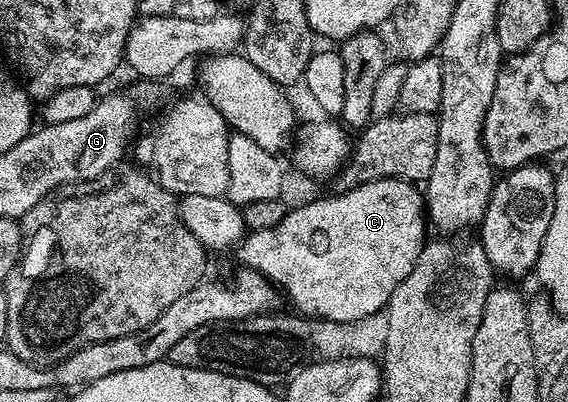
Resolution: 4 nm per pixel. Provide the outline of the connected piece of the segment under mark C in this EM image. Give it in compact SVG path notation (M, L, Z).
M381 178L372 180L368 184L360 184L351 190L331 193L331 198L318 198L315 202L306 202L303 206L287 209L284 220L276 224L276 228L264 228L247 233L237 247L236 253L242 261L243 267L251 270L259 270L266 278L267 282L278 287L279 291L295 306L293 309L299 315L305 316L310 320L322 319L324 321L354 321L364 320L366 316L372 316L373 313L385 311L390 303L390 297L395 288L402 283L404 276L412 272L416 260L420 256L423 246L428 241L426 235L426 226L428 230L428 215L424 209L424 194L421 189L413 182L406 182L403 178Z

